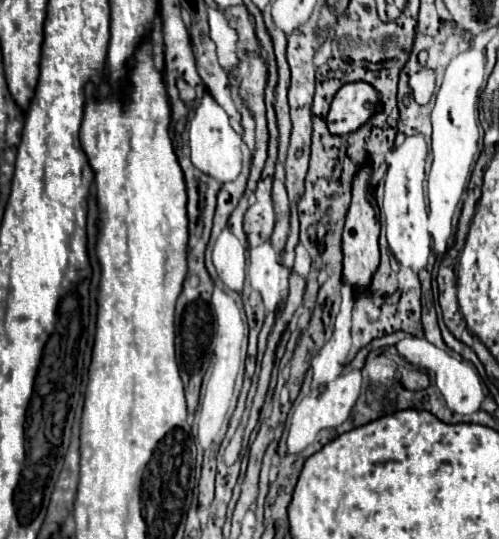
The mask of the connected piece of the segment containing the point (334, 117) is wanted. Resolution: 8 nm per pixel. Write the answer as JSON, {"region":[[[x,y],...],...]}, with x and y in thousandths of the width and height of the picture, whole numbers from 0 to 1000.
{"region":[[[703,152],[679,163],[663,189],[655,234],[663,249],[699,249],[727,234],[760,204],[760,174],[735,152]]]}

